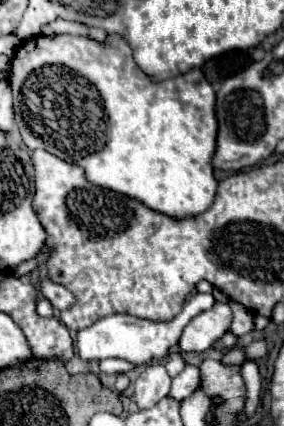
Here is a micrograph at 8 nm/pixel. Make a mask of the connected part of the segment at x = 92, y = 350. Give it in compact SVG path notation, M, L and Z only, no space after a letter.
M196 293L184 305L184 309L170 321L150 321L150 319L132 317L126 313L114 313L104 317L104 335L84 335L84 339L76 339L76 349L84 361L92 361L92 359L102 361L106 357L120 357L134 365L146 365L148 361L164 359L170 347L178 345L182 329L188 323L188 315L198 315L212 308L214 303L215 299L211 293Z

